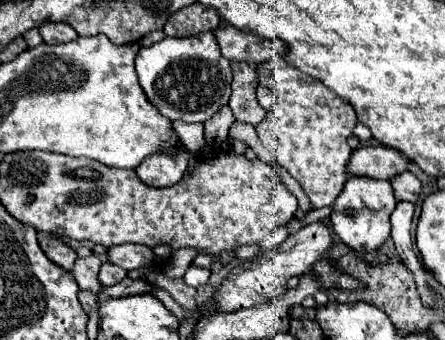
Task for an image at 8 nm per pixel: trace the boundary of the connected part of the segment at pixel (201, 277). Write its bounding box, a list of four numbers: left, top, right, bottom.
[183,265,211,289]

